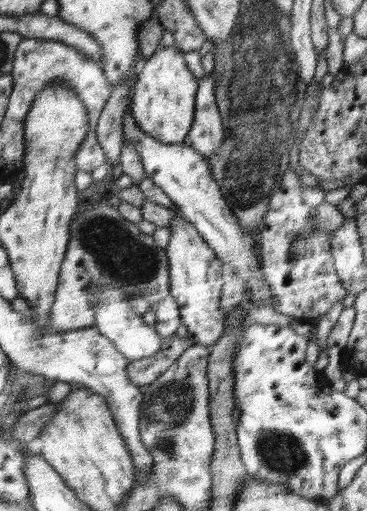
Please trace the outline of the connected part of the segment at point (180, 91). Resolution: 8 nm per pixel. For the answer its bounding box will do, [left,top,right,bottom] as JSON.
[129,45,198,144]

